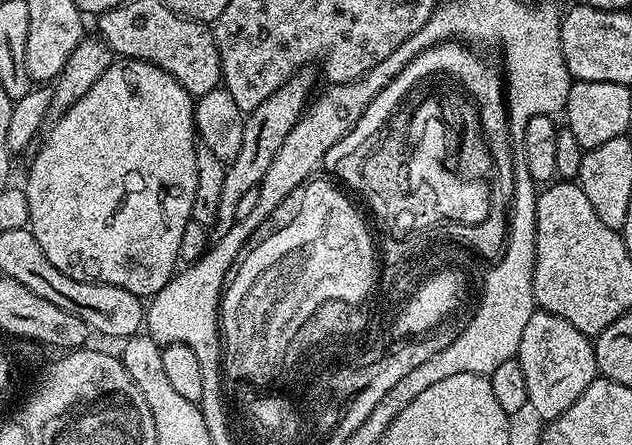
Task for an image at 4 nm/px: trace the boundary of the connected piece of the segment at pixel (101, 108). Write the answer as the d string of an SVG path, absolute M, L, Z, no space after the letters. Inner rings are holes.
M121 58L114 60L107 72L103 72L103 76L95 80L93 87L87 91L87 96L83 96L83 100L79 100L75 108L68 110L59 121L48 127L49 135L41 147L36 147L37 155L29 166L29 179L23 182L23 189L29 205L28 229L32 230L47 260L51 260L51 264L55 264L59 272L84 282L106 282L109 286L136 294L142 300L159 293L172 280L179 266L179 239L183 237L183 228L187 228L192 219L195 204L195 152L199 139L197 128L193 124L194 101L193 95L187 93L167 72L163 72L161 66L134 58Z

